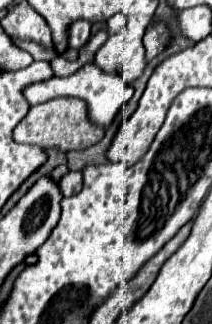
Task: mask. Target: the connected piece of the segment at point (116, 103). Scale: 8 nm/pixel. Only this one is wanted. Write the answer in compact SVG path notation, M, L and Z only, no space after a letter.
M87 63L83 65L81 69L77 69L73 75L67 75L67 77L51 77L47 81L37 81L37 83L31 83L23 89L23 95L25 99L31 103L31 105L37 105L37 103L45 103L53 97L61 97L61 95L71 95L71 97L77 97L77 99L85 99L87 103L87 109L89 109L89 119L93 125L99 125L103 129L109 127L109 123L113 123L115 115L119 113L119 109L133 97L133 87L127 85L119 75L113 75L113 73L105 73L101 71L97 65L93 63Z

